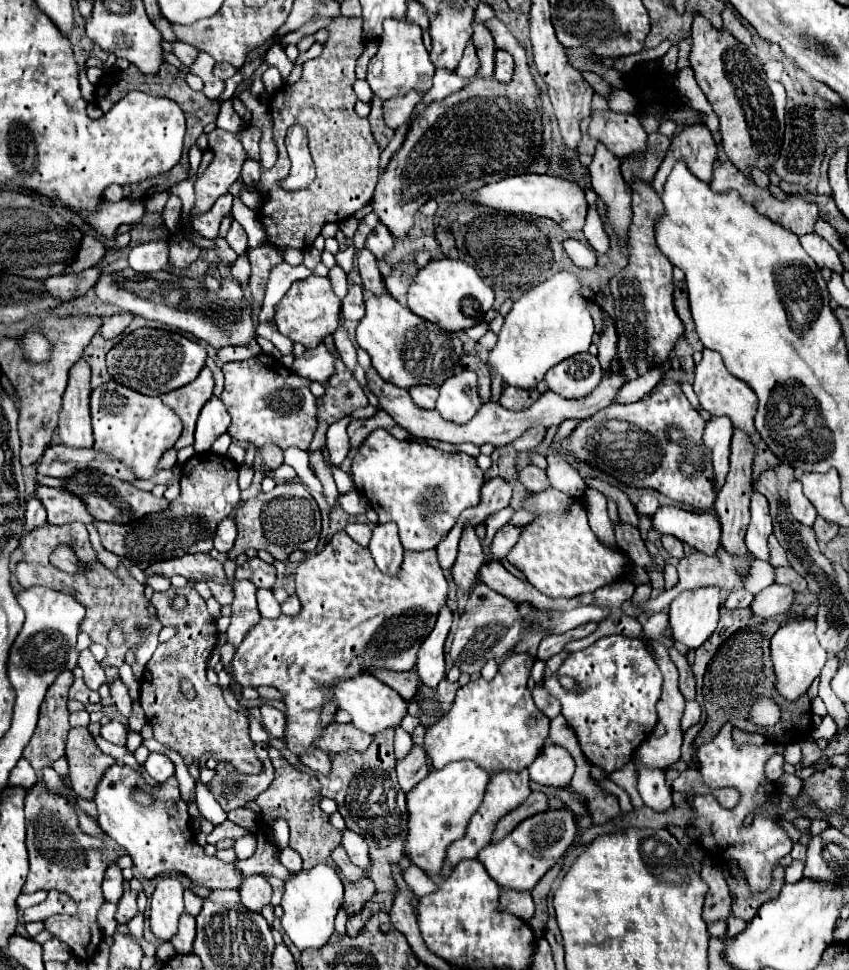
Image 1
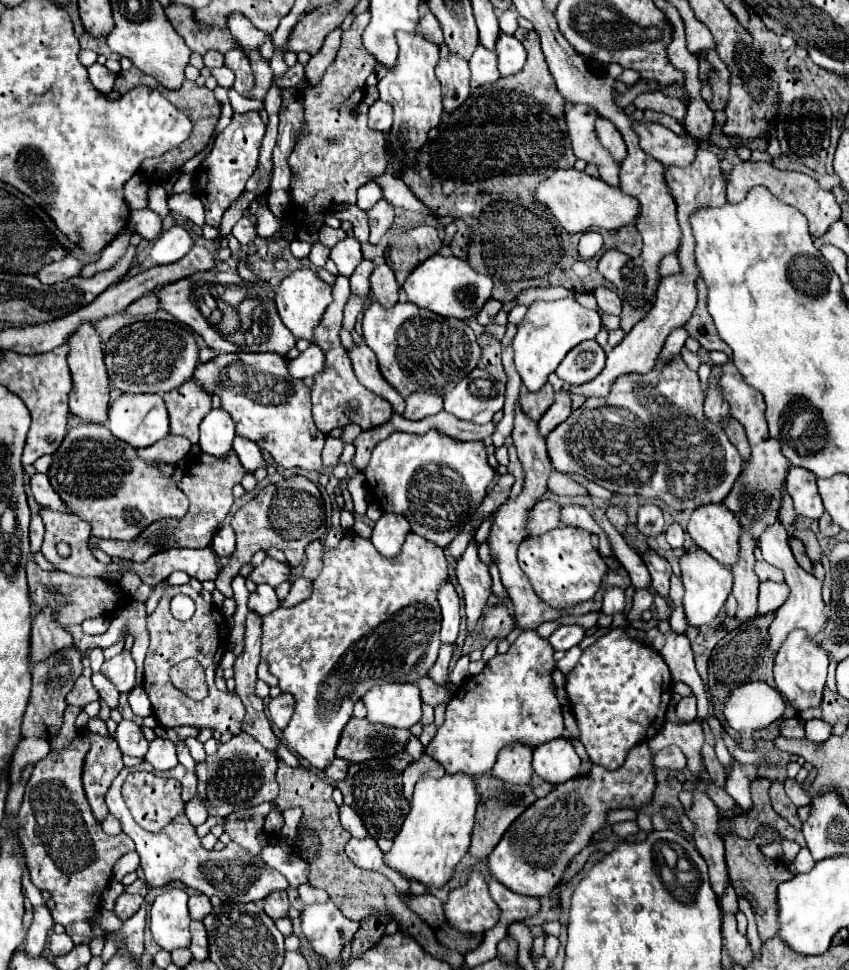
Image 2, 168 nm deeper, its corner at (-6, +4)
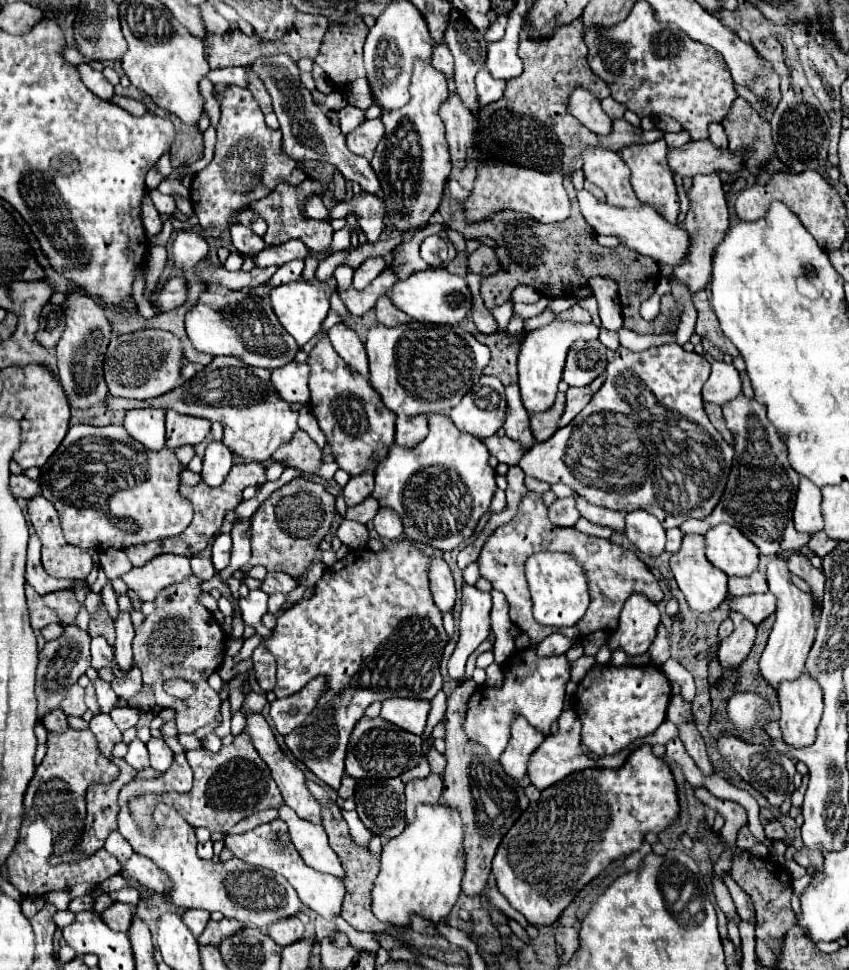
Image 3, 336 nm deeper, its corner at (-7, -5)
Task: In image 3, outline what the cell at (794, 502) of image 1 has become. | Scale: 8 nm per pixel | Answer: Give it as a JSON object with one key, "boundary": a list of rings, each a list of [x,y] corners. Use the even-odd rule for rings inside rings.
{"boundary":[[[800,478],[800,488],[794,504],[794,526],[798,532],[814,534],[824,528],[820,502],[822,502],[820,488],[808,482],[808,478]]]}

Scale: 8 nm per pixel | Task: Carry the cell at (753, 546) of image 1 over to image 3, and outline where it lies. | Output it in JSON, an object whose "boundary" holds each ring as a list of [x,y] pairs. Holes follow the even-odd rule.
{"boundary":[[[774,556],[766,566],[766,578],[770,592],[778,596],[778,610],[776,610],[776,622],[772,626],[768,644],[760,658],[760,674],[778,688],[778,682],[782,680],[794,680],[804,672],[804,662],[808,658],[808,652],[814,642],[818,618],[814,616],[816,604],[810,592],[802,592],[792,580],[788,570],[788,560],[784,556]]]}

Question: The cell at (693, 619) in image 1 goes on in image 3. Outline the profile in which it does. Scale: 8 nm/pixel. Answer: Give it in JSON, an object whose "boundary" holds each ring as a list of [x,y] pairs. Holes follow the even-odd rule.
{"boundary":[[[686,534],[684,540],[682,540],[682,548],[676,554],[672,554],[672,558],[670,558],[670,568],[672,568],[672,574],[678,582],[678,588],[682,590],[688,606],[694,612],[710,614],[726,600],[726,596],[728,596],[728,576],[708,562],[708,558],[704,554],[704,536]]]}

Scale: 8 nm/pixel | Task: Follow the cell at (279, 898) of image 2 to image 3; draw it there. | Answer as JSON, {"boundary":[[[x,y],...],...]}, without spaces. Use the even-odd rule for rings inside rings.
{"boundary":[[[284,918],[284,922],[274,922],[272,926],[268,926],[268,934],[280,946],[288,946],[300,940],[302,932],[304,932],[304,924],[298,918]]]}

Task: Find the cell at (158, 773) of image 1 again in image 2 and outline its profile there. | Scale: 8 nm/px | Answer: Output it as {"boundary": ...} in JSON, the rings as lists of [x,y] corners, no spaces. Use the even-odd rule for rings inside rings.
{"boundary":[[[155,737],[151,743],[149,743],[149,751],[145,755],[145,761],[149,761],[155,769],[159,771],[167,771],[167,769],[173,769],[179,761],[177,761],[177,755],[175,755],[175,743],[171,743],[169,739],[161,739],[161,737]]]}

